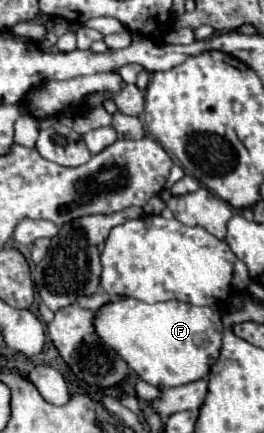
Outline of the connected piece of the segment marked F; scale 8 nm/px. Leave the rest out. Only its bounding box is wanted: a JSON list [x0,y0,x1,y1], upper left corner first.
[95,298,221,388]

